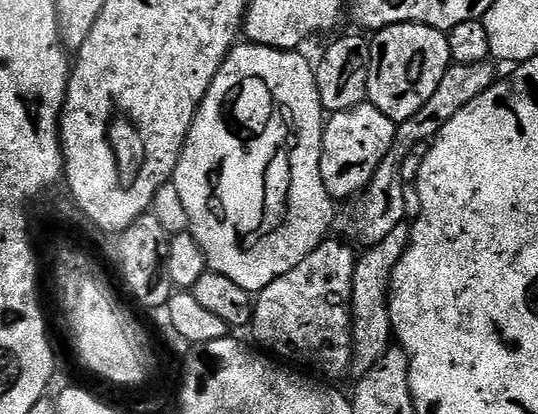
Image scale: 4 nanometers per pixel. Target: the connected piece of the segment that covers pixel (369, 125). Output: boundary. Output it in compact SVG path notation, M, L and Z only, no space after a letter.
M367 102L350 110L331 113L327 117L324 130L324 153L320 163L322 182L333 201L344 202L361 192L374 178L374 170L386 158L394 142L397 121L392 120L382 110Z

